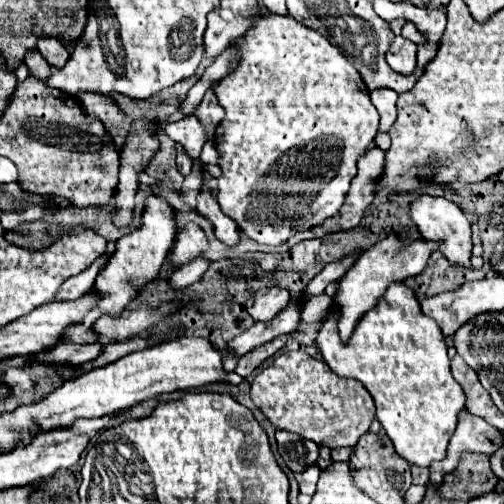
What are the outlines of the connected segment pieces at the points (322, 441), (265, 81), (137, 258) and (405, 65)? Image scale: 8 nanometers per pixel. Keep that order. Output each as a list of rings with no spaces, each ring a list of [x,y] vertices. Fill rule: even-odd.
[[[283,352],[277,356],[263,372],[259,372],[251,382],[251,400],[253,404],[269,418],[269,422],[277,430],[295,432],[307,440],[313,440],[317,446],[339,448],[339,446],[355,446],[357,440],[369,430],[375,418],[375,404],[367,388],[359,384],[359,380],[341,378],[327,368],[323,360],[317,360],[305,352]]]
[[[255,16],[251,28],[239,40],[233,40],[231,48],[239,56],[239,64],[215,88],[219,104],[225,108],[225,118],[215,130],[215,142],[221,152],[219,166],[223,170],[217,184],[217,202],[249,238],[259,244],[279,246],[295,232],[313,228],[339,212],[349,184],[355,178],[357,160],[377,134],[379,112],[371,104],[369,90],[359,72],[343,52],[319,32],[293,20],[293,16]],[[313,196],[317,197],[309,208],[303,201],[310,201]],[[259,206],[271,208],[273,216],[265,214],[267,220],[261,218]],[[278,211],[288,214],[277,216]]]
[[[151,194],[147,196],[145,202],[145,210],[141,216],[141,226],[129,234],[125,234],[123,238],[117,240],[117,250],[111,256],[111,260],[107,262],[107,266],[103,268],[103,272],[97,276],[95,280],[95,290],[103,296],[99,308],[93,308],[83,322],[73,324],[71,328],[67,328],[67,332],[63,334],[63,338],[75,340],[77,344],[87,344],[87,342],[95,342],[95,334],[91,332],[91,326],[95,324],[95,320],[103,314],[109,316],[119,316],[119,312],[125,310],[125,306],[129,304],[129,300],[141,290],[141,286],[153,278],[157,278],[171,246],[177,234],[177,224],[175,224],[175,210],[159,196]]]
[[[401,34],[395,36],[389,52],[387,52],[387,64],[401,74],[411,74],[415,70],[417,62],[417,44],[403,38]]]

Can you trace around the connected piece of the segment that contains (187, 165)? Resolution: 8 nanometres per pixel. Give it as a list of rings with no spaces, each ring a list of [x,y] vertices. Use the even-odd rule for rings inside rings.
[[[175,144],[175,148],[177,148],[177,168],[179,168],[179,172],[181,172],[183,176],[187,176],[187,174],[191,172],[191,168],[193,168],[193,162],[191,162],[189,156],[183,152],[181,144]]]

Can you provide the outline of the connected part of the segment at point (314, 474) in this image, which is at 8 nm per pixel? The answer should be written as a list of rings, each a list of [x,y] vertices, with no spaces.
[[[311,466],[311,468],[307,468],[303,474],[299,474],[299,476],[297,476],[297,482],[299,482],[301,494],[313,496],[313,494],[315,494],[315,488],[317,488],[319,476],[321,476],[321,468],[319,468],[319,466]]]

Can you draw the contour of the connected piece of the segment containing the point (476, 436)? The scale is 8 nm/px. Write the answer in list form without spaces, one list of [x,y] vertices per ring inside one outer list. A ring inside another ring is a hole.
[[[467,410],[459,412],[459,424],[449,442],[445,460],[433,462],[429,466],[431,470],[429,484],[433,488],[439,488],[439,484],[443,482],[443,476],[451,474],[459,466],[463,452],[481,452],[491,458],[501,446],[503,446],[503,434],[497,428],[489,426],[483,418],[473,416]]]

